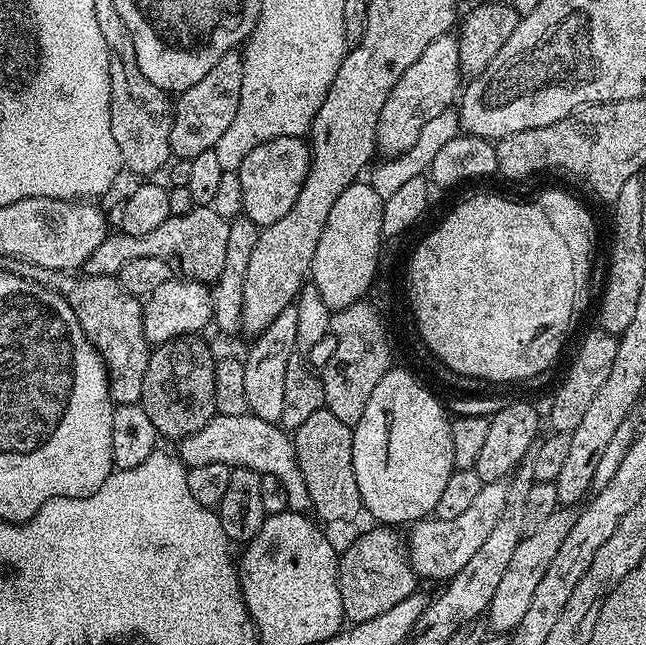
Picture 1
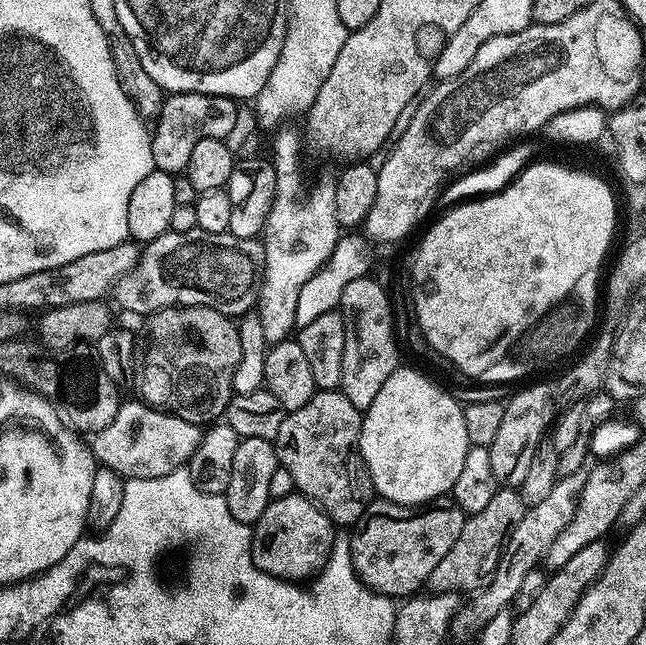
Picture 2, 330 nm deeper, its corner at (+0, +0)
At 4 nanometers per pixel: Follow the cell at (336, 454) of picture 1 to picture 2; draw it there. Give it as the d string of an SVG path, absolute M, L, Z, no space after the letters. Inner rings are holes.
M318 390L312 395L310 402L306 402L306 406L285 415L274 441L279 467L285 468L292 475L296 492L307 496L313 504L319 506L336 526L355 525L374 499L372 479L360 453L361 419L362 414L350 403L350 398L346 398L338 390Z

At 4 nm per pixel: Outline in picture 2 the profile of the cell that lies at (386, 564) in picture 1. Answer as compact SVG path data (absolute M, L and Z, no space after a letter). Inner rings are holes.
M383 498L373 499L362 518L351 529L352 565L356 574L373 592L393 598L417 595L428 584L430 574L450 546L462 526L466 513L451 498L441 498L430 504L399 504Z

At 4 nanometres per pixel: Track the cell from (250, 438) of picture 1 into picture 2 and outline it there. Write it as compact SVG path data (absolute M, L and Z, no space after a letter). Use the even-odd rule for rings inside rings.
M121 403L118 414L114 414L114 422L91 437L90 451L97 465L124 480L162 478L175 468L184 468L200 441L201 425L186 422L169 412L159 412L149 404L135 403Z

